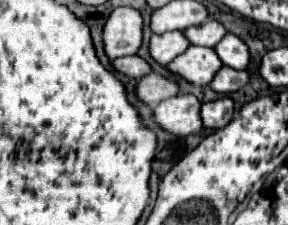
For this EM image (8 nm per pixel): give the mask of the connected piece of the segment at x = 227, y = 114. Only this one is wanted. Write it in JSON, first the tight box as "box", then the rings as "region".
{"box":[200,97,234,129],"region":[[[220,97],[200,107],[200,119],[206,129],[222,129],[224,125],[230,123],[232,113],[234,113],[234,101],[230,97]]]}

